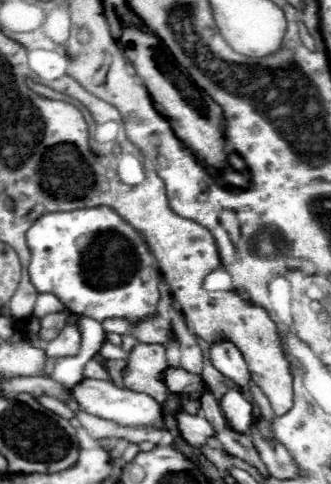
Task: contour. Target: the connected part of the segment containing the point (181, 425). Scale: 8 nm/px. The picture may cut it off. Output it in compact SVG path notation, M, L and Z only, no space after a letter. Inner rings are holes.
M176 411L174 413L180 437L192 445L192 447L200 447L206 443L206 439L210 435L214 435L210 423L202 417L202 415L188 415L186 411Z

